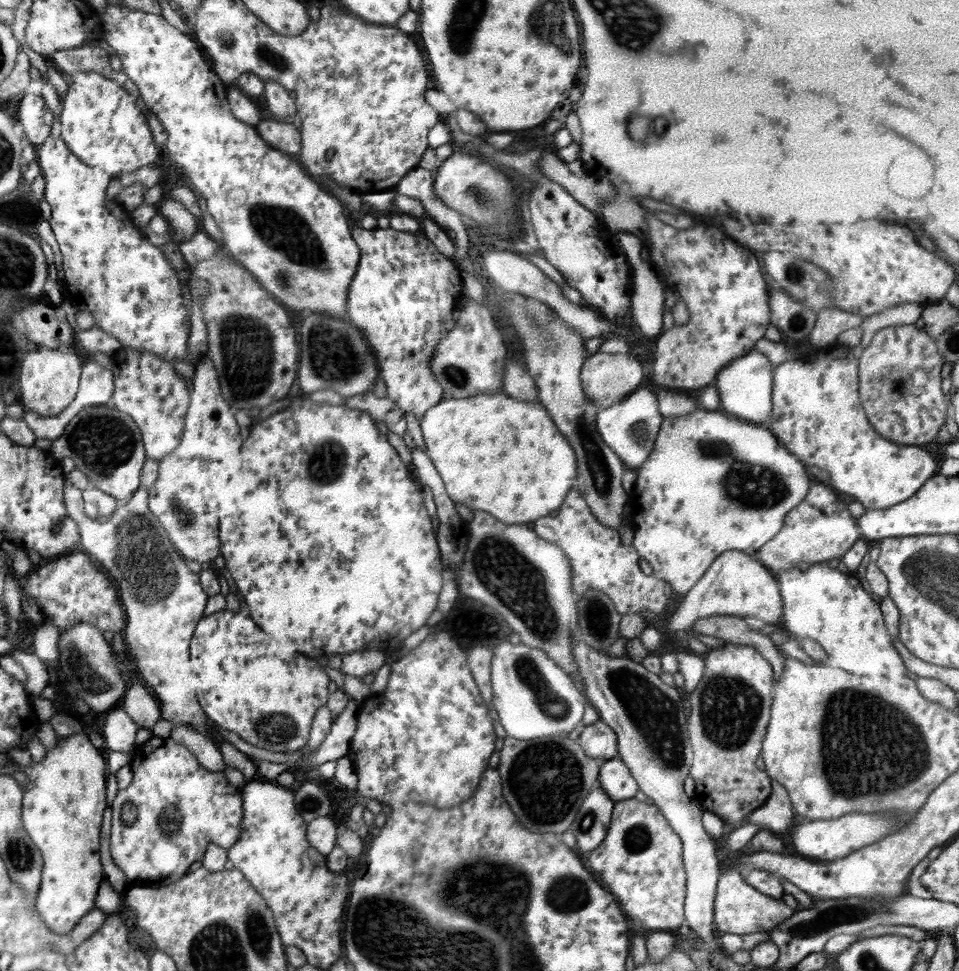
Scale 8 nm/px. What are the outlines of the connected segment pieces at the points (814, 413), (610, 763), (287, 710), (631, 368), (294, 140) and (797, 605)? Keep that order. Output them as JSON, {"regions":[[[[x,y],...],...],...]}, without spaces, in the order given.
{"regions":[[[[835,344],[783,364],[771,364],[772,412],[766,428],[778,443],[806,466],[818,466],[830,474],[830,487],[850,494],[868,509],[884,509],[916,494],[938,470],[936,460],[924,449],[884,439],[867,419],[859,397],[859,362],[850,347]]],[[[618,757],[601,761],[598,773],[599,787],[616,803],[619,799],[632,799],[639,787],[630,769]]],[[[246,608],[203,616],[189,644],[191,669],[199,678],[198,700],[213,726],[230,730],[242,740],[290,754],[305,746],[316,711],[329,697],[327,672],[315,667],[312,656],[292,652],[288,640],[268,636],[250,620]]],[[[597,351],[595,354],[589,355],[584,362],[580,379],[587,399],[599,408],[605,409],[624,400],[625,396],[642,386],[644,372],[642,372],[640,360],[636,360],[630,352],[612,354]]],[[[262,120],[256,126],[258,134],[276,150],[298,154],[301,149],[301,133],[293,123],[283,120]]],[[[816,563],[810,564],[810,567],[804,571],[798,568],[779,570],[774,576],[783,600],[781,628],[786,630],[791,638],[798,640],[810,638],[817,642],[829,656],[826,665],[844,669],[854,675],[879,674],[884,679],[898,678],[899,675],[906,676],[907,668],[886,630],[880,604],[876,603],[872,595],[862,587],[856,575],[843,574],[837,568],[828,567],[827,563]]]]}

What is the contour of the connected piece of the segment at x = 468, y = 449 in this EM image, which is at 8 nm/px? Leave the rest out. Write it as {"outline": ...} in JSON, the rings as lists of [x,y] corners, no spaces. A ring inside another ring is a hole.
{"outline":[[[506,394],[452,397],[429,408],[419,425],[426,444],[425,453],[440,472],[448,496],[472,510],[490,512],[504,524],[522,524],[550,514],[562,506],[568,491],[576,486],[575,452],[538,402],[518,402]]]}

